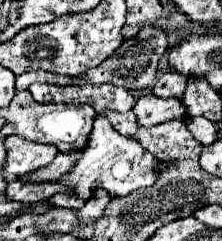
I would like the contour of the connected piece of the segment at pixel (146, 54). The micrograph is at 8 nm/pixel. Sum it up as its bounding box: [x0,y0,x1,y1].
[16,27,168,91]

